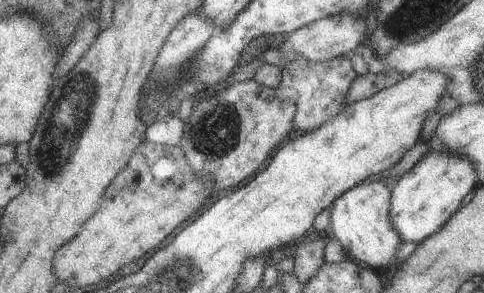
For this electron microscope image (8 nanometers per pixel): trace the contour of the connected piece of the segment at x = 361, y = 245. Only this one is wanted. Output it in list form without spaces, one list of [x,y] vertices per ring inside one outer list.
[[[363,180],[354,188],[337,196],[329,206],[328,236],[332,236],[341,244],[341,248],[349,258],[375,271],[383,266],[396,264],[395,254],[399,244],[402,243],[399,234],[393,230],[389,222],[389,200],[389,186],[385,186],[382,181]]]

